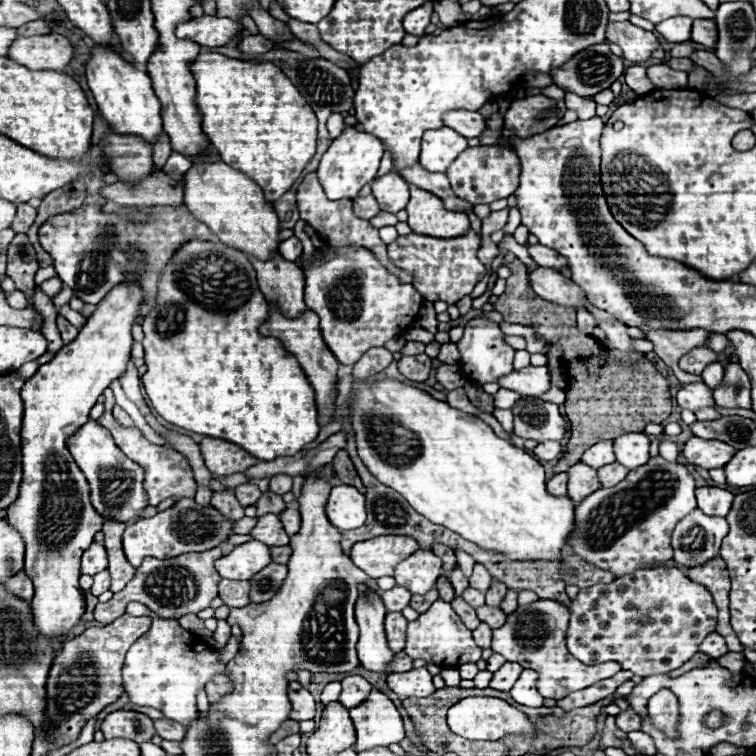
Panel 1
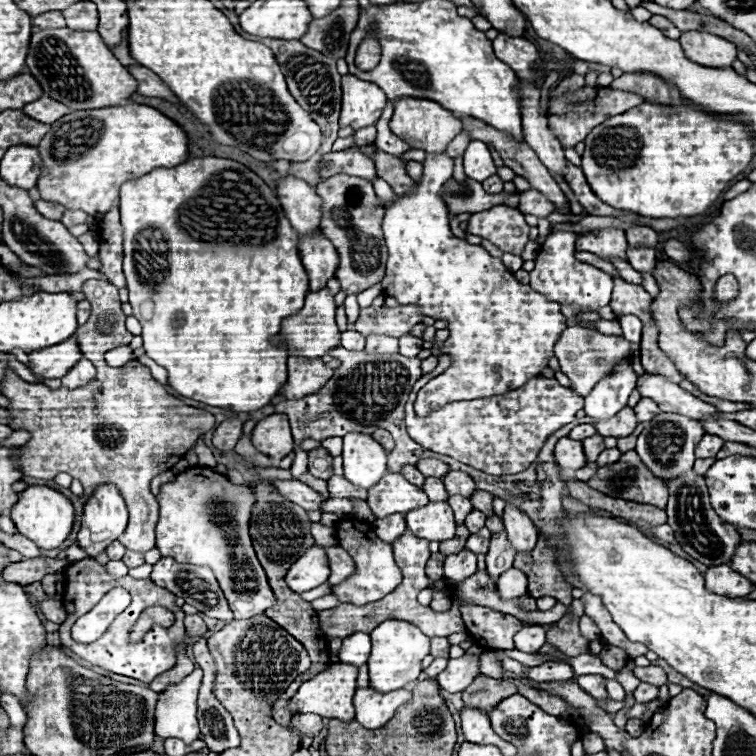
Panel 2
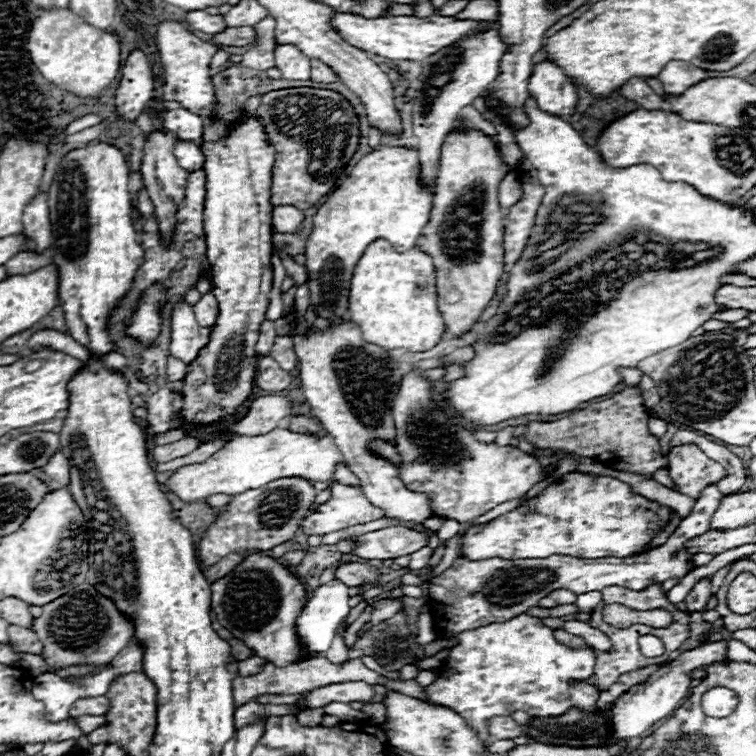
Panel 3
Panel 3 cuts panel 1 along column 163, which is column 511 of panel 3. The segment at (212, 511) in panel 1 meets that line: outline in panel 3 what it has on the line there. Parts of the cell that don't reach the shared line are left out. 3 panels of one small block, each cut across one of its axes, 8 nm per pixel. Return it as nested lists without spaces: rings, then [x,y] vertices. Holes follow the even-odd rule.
[[[570,472],[560,484],[548,486],[544,492],[540,492],[536,498],[530,498],[524,506],[518,506],[516,510],[498,516],[486,524],[470,528],[464,538],[462,538],[462,548],[460,556],[468,560],[484,560],[484,558],[548,558],[554,554],[562,556],[572,556],[572,558],[582,558],[582,560],[596,560],[596,558],[608,558],[608,556],[618,556],[626,558],[638,552],[648,540],[664,528],[668,522],[670,508],[654,504],[644,500],[642,496],[636,496],[630,492],[630,488],[608,476],[598,476],[592,478],[588,474],[580,472]]]

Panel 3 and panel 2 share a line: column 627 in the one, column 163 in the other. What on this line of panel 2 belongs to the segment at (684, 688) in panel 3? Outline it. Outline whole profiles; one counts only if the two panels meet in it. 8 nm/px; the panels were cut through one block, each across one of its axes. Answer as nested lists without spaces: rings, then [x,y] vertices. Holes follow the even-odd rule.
[[[196,666],[180,684],[168,686],[160,692],[156,704],[156,736],[180,738],[184,744],[192,744],[200,738],[196,720],[196,698],[202,684],[202,670]]]

